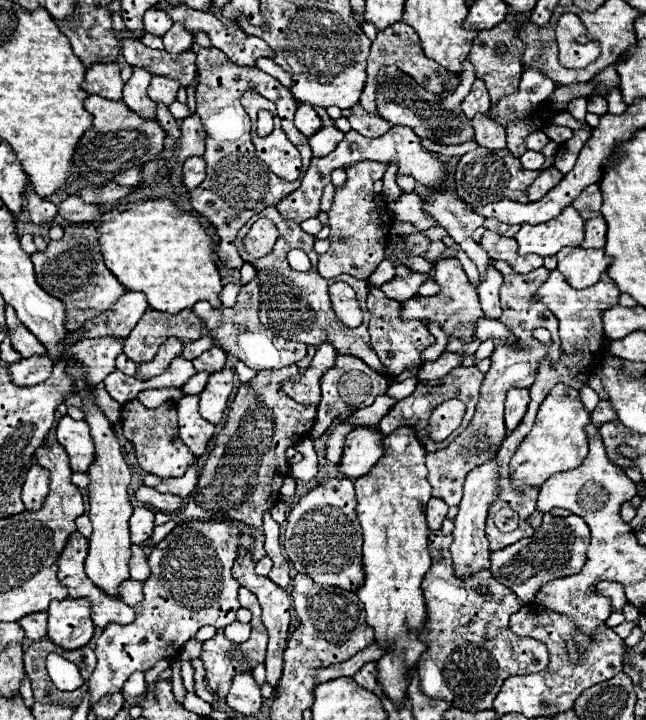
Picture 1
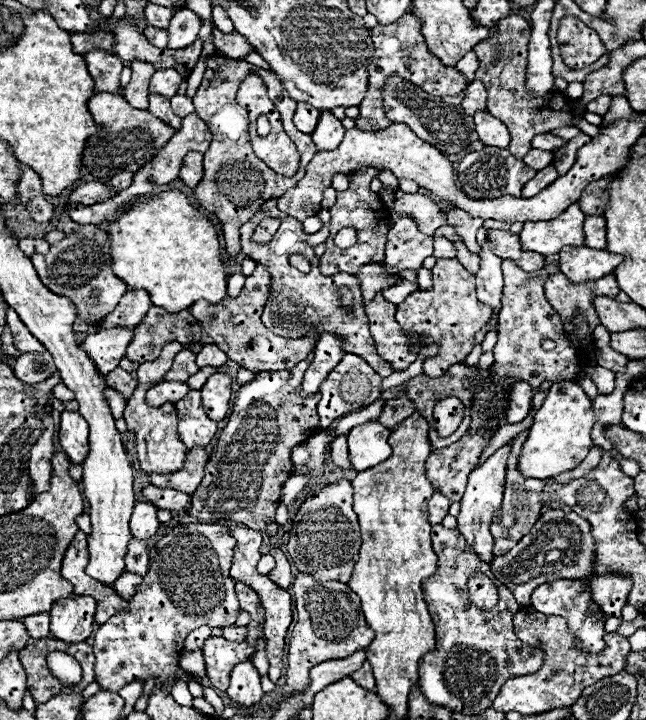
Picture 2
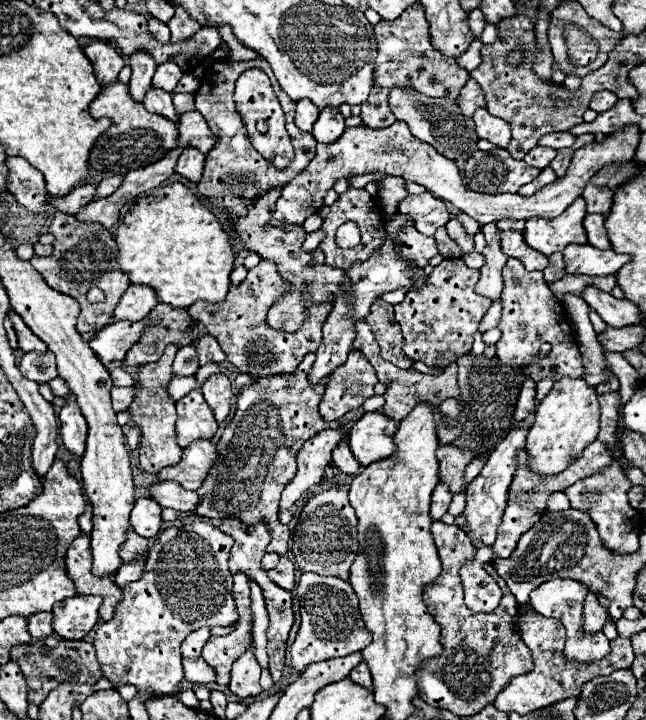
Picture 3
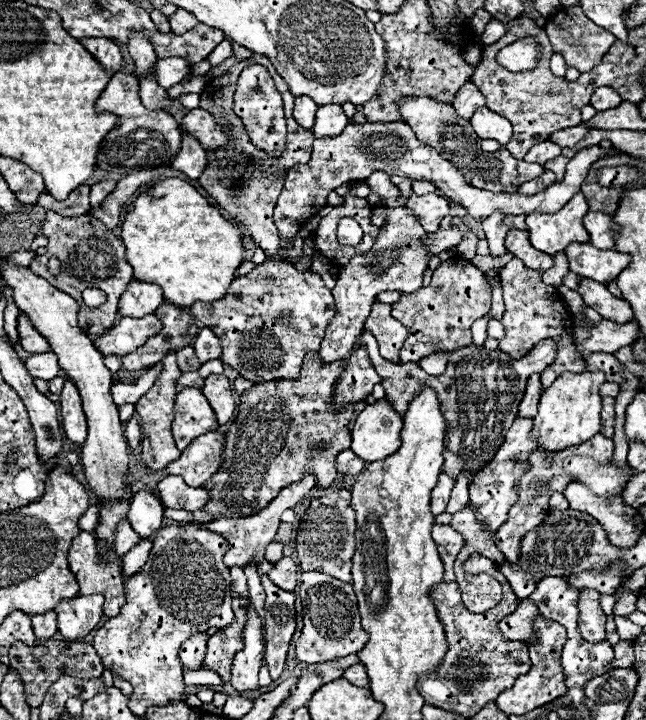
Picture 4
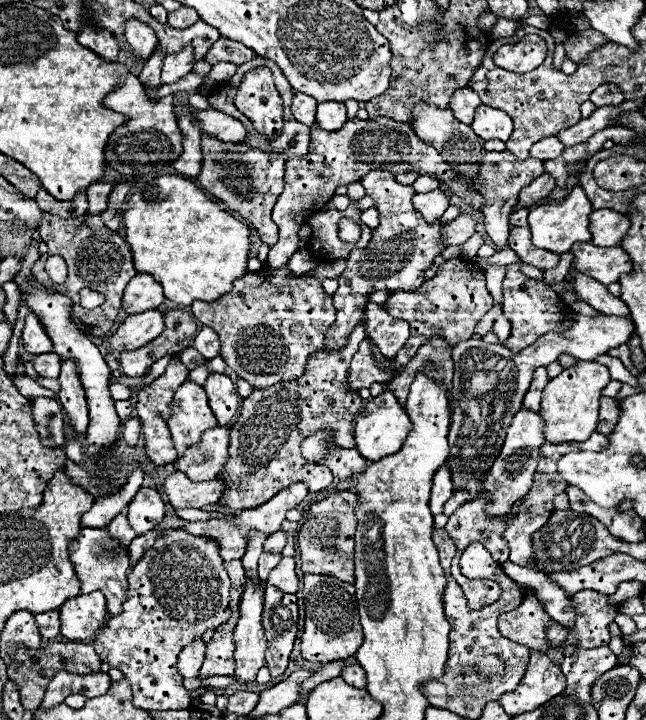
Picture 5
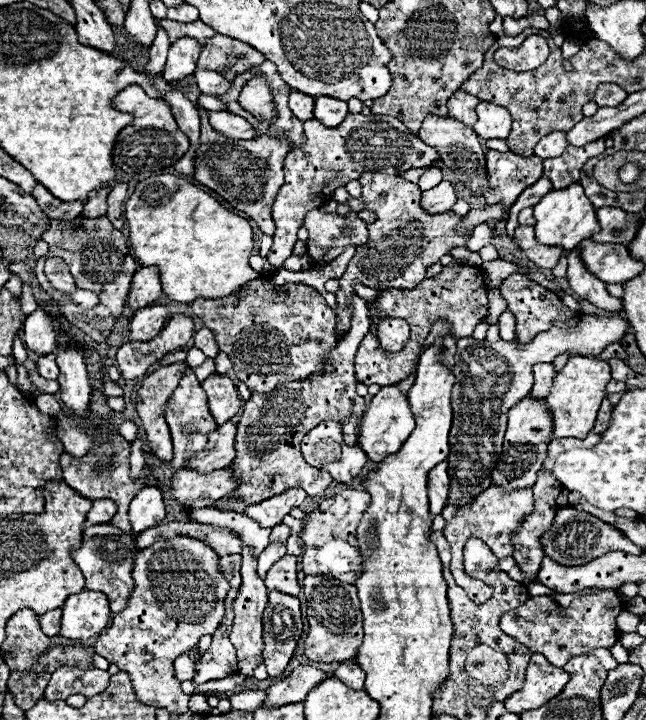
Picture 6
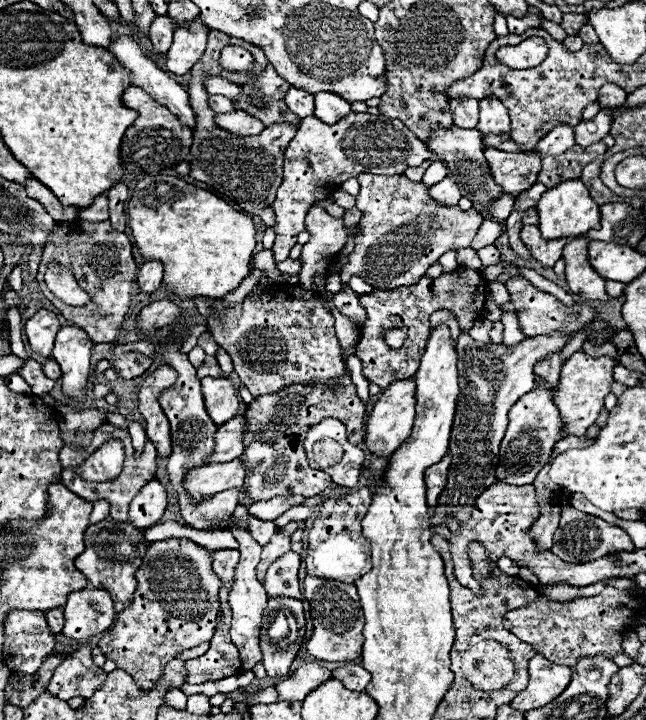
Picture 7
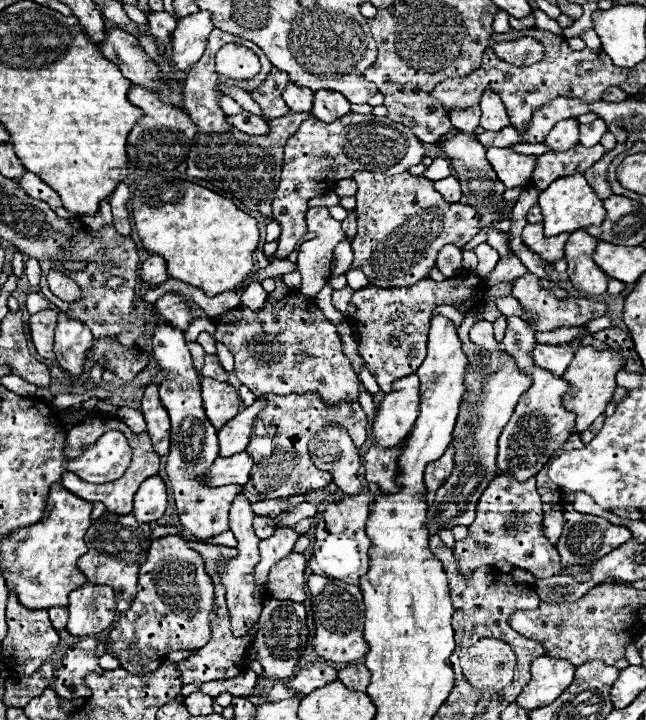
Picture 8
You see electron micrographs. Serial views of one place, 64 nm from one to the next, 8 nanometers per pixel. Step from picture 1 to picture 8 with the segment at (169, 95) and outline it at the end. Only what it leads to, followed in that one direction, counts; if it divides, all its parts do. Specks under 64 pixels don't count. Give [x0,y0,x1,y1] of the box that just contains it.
[170,12,212,70]

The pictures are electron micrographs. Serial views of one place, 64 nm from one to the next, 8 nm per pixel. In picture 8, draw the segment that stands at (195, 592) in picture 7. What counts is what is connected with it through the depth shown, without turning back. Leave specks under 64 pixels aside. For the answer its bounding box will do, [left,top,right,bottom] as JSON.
[106,536,214,676]

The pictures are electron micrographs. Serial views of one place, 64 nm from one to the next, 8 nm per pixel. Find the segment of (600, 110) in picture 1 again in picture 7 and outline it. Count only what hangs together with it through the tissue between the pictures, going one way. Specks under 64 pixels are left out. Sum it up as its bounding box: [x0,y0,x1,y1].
[598,84,626,106]

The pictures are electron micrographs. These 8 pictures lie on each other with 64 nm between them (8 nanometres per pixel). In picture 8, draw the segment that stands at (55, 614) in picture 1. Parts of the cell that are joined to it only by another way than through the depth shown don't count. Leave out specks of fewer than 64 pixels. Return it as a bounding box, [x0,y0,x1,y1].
[66,584,114,636]

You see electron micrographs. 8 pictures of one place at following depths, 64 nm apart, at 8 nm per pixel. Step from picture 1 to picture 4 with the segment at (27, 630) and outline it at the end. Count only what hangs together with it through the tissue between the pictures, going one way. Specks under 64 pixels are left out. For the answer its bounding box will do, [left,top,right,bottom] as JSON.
[32,612,58,640]

